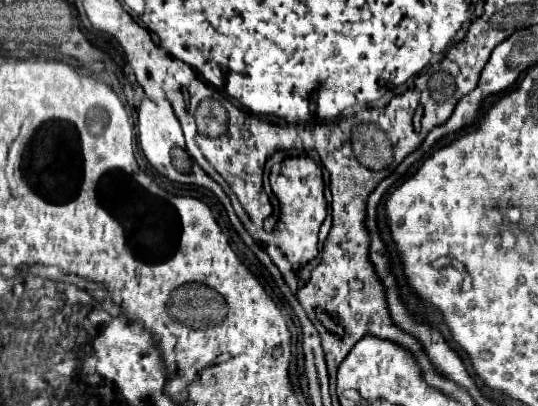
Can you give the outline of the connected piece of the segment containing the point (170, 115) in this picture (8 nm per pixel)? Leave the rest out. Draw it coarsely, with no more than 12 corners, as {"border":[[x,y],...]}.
{"border":[[168,101],[140,105],[140,147],[150,165],[170,181],[210,189],[222,187],[200,167],[184,175],[170,161],[184,145]]}

